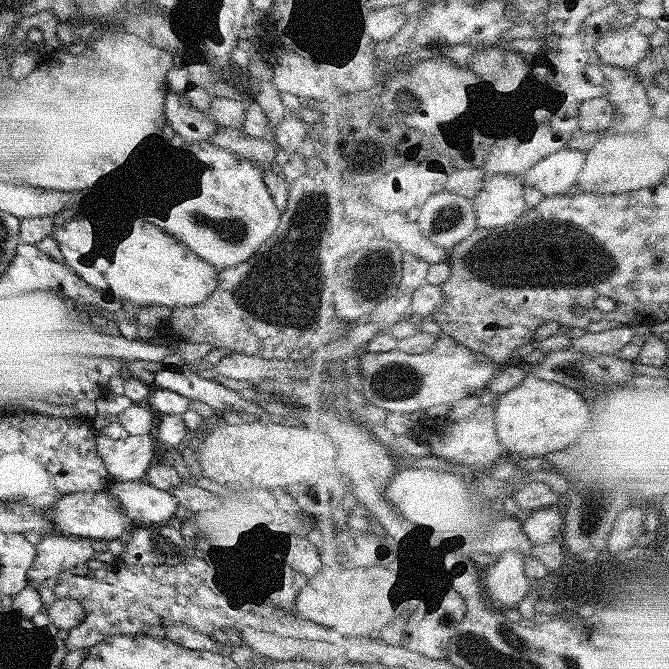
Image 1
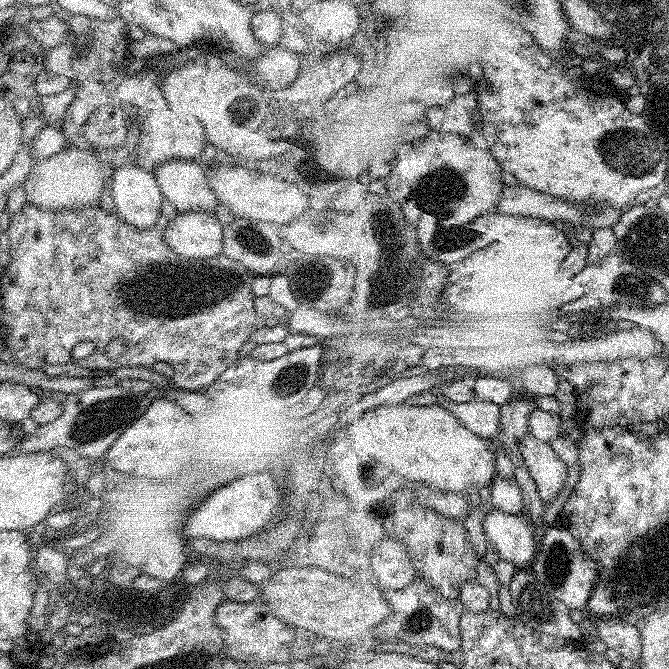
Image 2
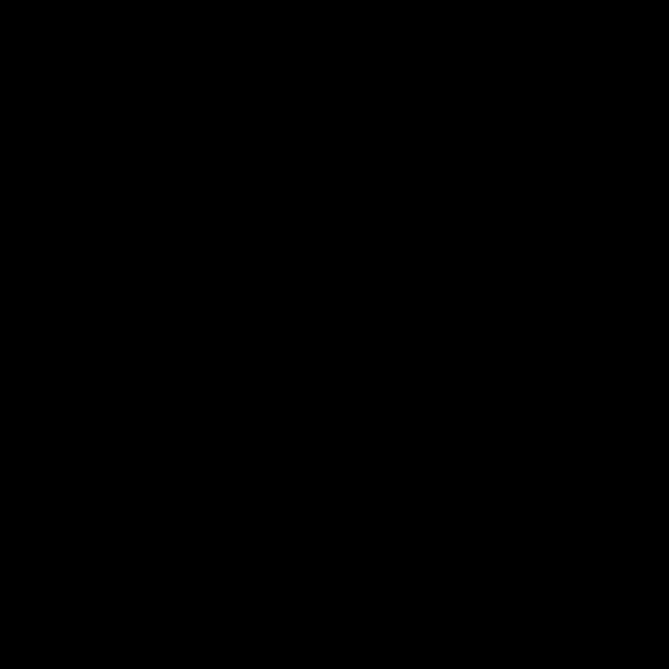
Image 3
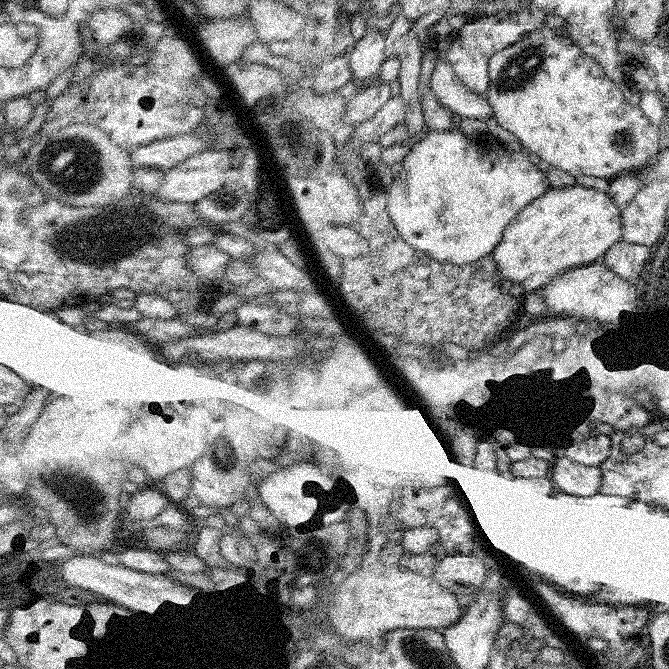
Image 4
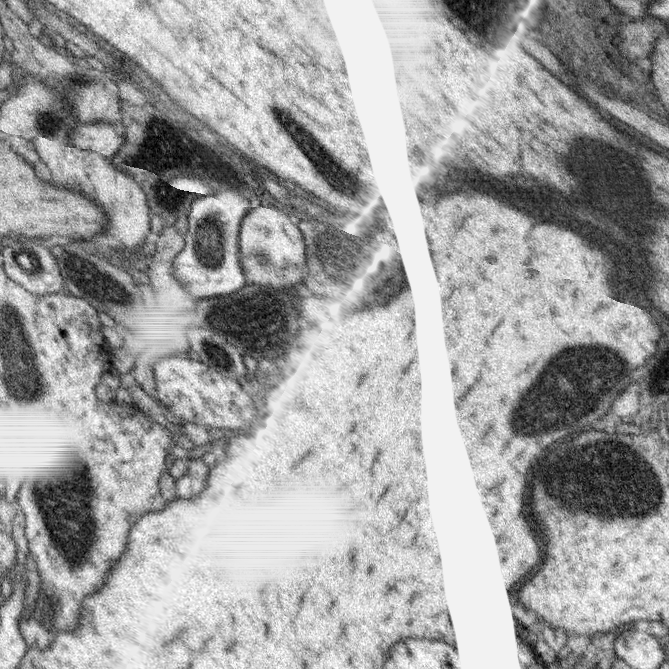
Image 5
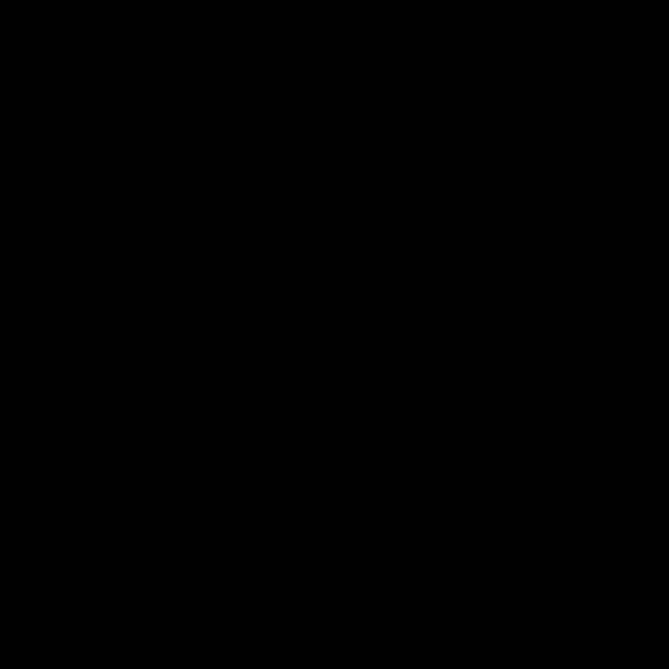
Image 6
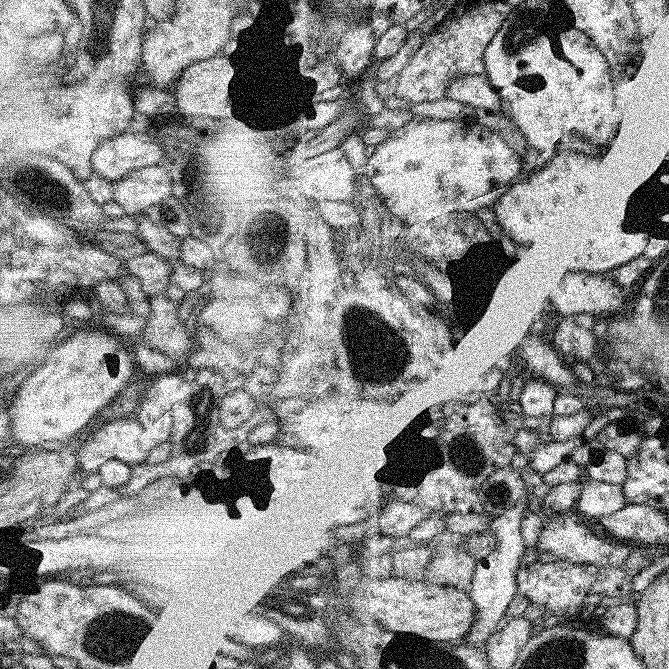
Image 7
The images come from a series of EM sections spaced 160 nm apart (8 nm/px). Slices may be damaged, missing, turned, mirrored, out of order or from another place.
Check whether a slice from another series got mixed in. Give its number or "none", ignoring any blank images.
5

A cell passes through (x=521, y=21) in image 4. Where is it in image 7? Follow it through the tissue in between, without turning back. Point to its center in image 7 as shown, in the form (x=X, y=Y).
(x=460, y=49)

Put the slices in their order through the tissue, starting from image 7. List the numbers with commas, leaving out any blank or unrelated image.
7, 4, 1, 2

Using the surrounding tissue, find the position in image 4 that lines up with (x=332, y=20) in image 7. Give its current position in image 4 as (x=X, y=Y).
(x=355, y=12)

